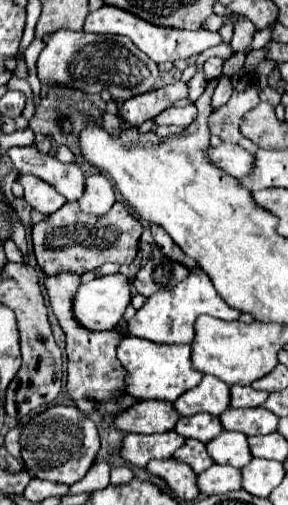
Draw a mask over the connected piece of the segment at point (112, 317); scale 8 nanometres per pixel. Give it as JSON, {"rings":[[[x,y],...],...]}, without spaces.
{"rings":[[[123,274],[103,276],[77,288],[77,294],[73,296],[73,316],[87,330],[113,330],[123,318],[129,302],[127,278]]]}

